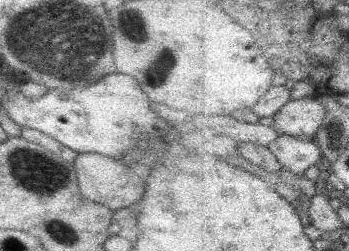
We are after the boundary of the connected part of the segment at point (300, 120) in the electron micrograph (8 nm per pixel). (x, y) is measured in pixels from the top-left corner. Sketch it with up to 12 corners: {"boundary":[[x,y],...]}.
{"boundary":[[312,96],[289,101],[274,126],[314,138],[329,111]]}

